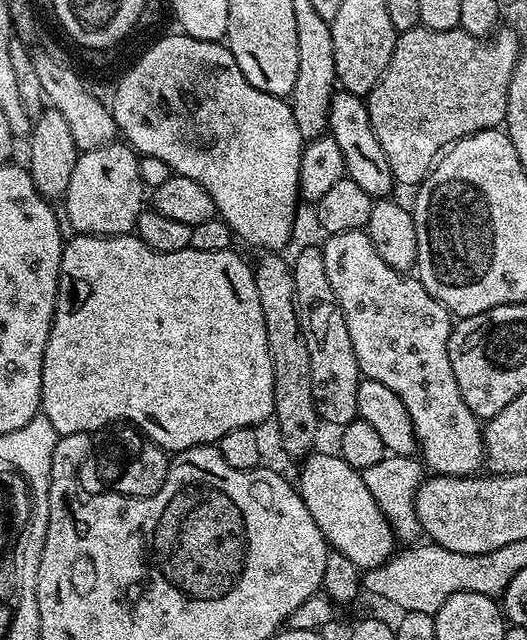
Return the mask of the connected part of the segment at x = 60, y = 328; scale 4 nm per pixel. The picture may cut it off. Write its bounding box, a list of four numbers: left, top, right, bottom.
[41,233,275,453]

